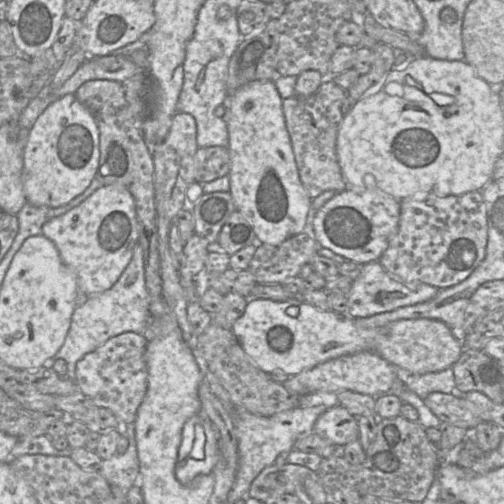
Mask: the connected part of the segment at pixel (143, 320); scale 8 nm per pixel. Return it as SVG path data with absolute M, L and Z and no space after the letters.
M135 247L127 267L108 290L89 294L88 300L73 311L71 324L65 341L53 356L67 363L67 377L75 380L76 364L87 353L102 346L107 340L124 332L144 333L151 321L150 295L146 288L142 247Z

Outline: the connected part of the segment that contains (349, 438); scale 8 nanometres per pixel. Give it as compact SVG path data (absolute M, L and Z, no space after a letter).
M340 405L328 408L317 418L313 433L343 446L359 440L357 418Z

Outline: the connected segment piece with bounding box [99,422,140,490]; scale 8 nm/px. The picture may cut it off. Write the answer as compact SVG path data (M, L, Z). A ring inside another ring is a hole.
M134 422L127 425L127 439L126 451L123 454L116 453L108 459L103 459L99 469L99 473L110 486L118 486L124 490L138 485L140 476Z

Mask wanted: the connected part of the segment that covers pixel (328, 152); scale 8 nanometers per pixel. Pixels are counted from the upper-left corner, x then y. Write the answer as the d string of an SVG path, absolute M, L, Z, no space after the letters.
M322 75L322 83L312 95L294 94L282 99L282 111L299 178L311 199L328 190L341 192L349 188L342 175L336 152L338 130L344 117L341 105L346 96L347 90L338 86L332 76Z

